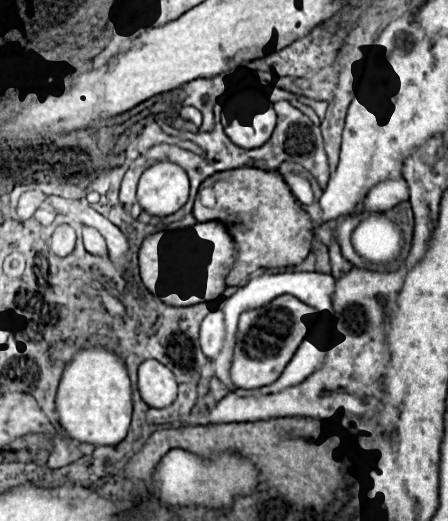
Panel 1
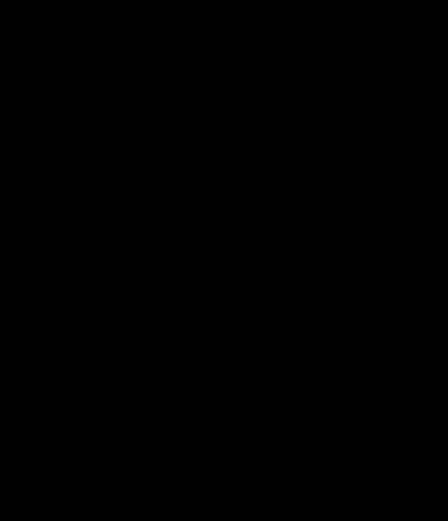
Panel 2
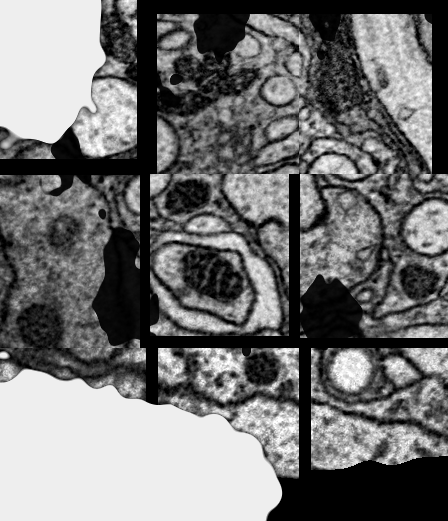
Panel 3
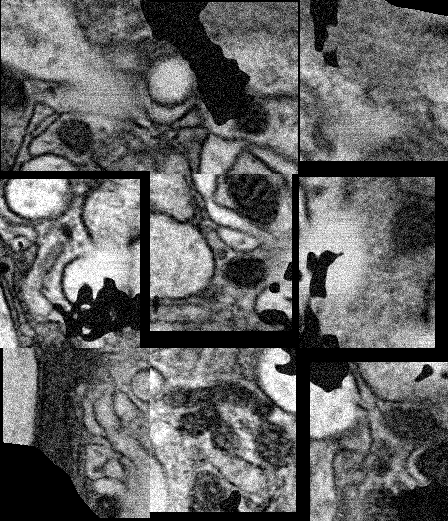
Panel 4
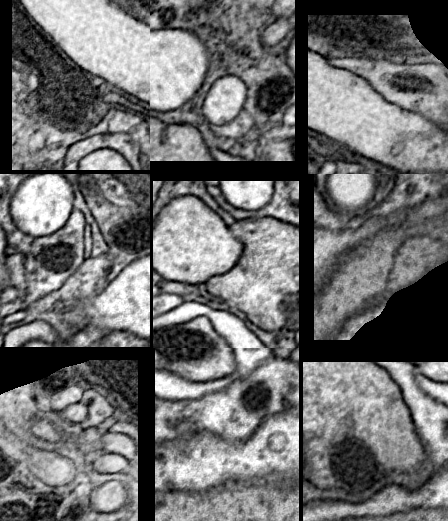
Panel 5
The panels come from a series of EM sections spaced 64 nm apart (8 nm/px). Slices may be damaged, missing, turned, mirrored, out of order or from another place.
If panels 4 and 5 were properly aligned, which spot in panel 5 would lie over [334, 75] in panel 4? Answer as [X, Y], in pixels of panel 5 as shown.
[222, 479]

